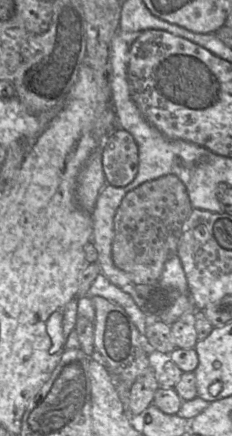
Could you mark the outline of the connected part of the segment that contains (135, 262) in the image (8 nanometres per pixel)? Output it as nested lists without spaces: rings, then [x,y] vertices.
[[[174,175],[143,183],[125,195],[114,217],[112,259],[119,269],[130,276],[132,285],[157,284],[166,262],[177,254],[183,226],[192,210],[185,185]]]

